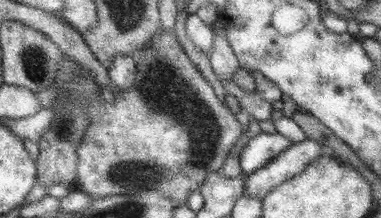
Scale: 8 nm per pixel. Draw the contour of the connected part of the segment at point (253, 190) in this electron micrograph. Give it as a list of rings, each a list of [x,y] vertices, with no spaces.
[[[310,139],[293,143],[292,147],[289,147],[272,164],[249,175],[244,194],[258,196],[264,201],[275,188],[281,186],[285,181],[301,175],[309,164],[313,164],[315,160],[321,160],[321,156],[334,156],[331,148],[326,147],[326,150],[321,150],[321,146]]]

